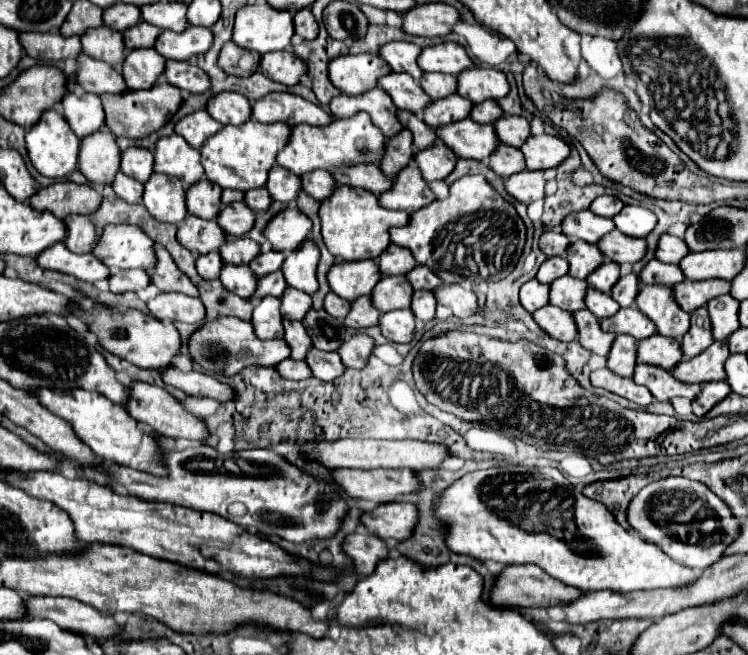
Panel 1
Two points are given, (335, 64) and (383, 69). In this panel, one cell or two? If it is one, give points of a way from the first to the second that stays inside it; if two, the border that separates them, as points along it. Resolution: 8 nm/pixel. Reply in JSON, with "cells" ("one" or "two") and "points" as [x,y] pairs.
{"cells":"one","points":[[383,70]]}

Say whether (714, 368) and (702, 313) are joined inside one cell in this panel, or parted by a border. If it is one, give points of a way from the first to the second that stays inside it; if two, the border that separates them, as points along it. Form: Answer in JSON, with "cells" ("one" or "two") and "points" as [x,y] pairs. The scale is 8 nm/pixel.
{"cells":"two","points":[[683,360],[690,360],[701,355],[715,340]]}

